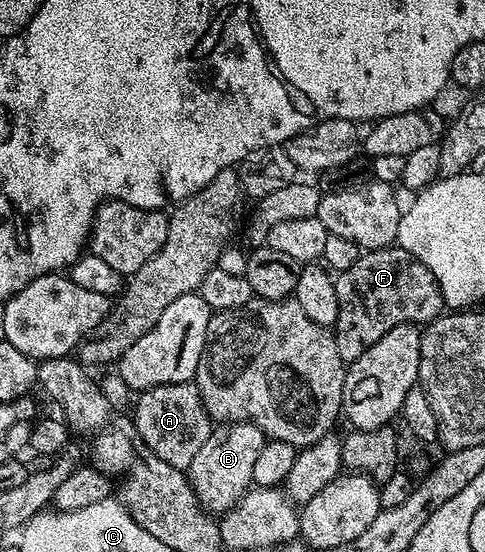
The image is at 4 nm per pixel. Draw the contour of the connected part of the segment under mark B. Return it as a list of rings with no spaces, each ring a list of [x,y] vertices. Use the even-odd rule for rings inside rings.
[[[226,424],[214,427],[212,436],[203,442],[195,462],[187,469],[190,480],[195,482],[197,498],[213,514],[221,514],[236,506],[245,497],[247,489],[253,484],[255,458],[263,450],[266,435],[254,424]]]

